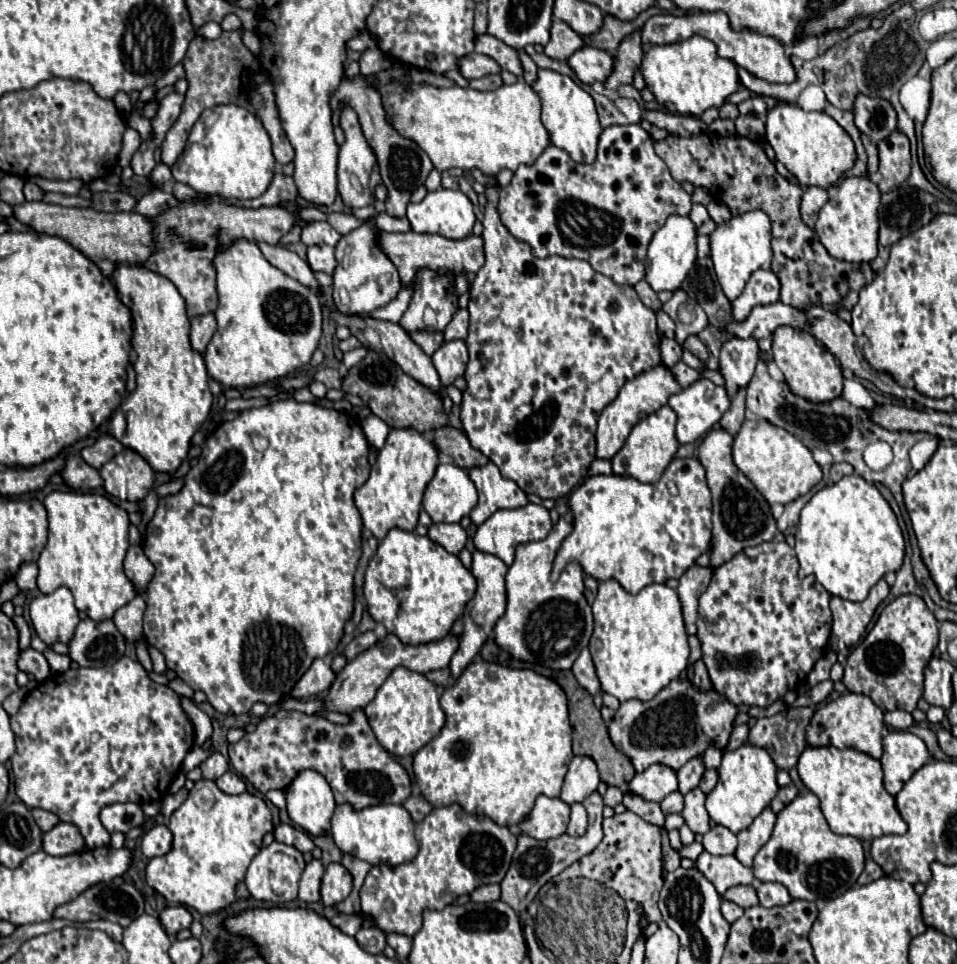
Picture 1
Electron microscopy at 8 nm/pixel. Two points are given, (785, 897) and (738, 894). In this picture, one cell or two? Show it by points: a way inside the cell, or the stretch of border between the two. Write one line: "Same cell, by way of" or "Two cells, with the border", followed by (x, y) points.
Two cells, with the border (757, 884), (757, 892), (760, 905)

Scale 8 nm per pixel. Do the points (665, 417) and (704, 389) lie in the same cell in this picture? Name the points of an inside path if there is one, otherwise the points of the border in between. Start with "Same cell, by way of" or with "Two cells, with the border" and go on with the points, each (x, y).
Two cells, with the border (668, 405), (675, 411), (675, 414), (677, 415), (676, 437), (682, 447)

